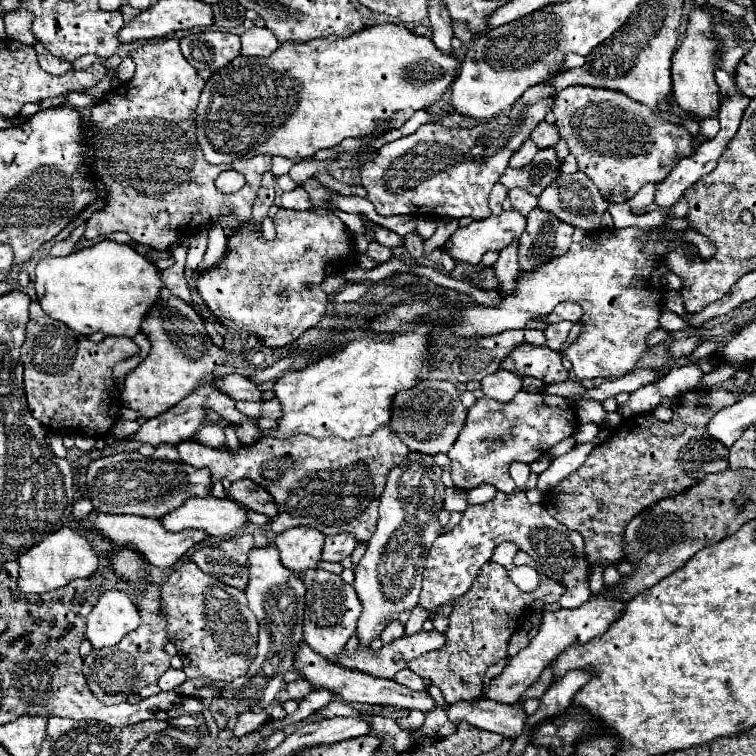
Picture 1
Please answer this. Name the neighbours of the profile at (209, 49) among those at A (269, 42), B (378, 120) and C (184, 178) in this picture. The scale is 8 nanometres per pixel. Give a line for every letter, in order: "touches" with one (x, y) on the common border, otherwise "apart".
A: touches (240, 45)
B: touches (227, 64)
C: touches (185, 57)

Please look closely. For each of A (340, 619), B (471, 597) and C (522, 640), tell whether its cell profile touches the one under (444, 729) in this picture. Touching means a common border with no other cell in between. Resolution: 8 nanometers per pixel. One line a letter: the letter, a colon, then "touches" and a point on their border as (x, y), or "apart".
A: apart
B: touches (441, 693)
C: apart

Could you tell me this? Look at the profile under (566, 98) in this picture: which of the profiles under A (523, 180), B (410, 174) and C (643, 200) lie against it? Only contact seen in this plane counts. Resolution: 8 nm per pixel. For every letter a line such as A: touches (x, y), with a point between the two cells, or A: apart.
A: touches (556, 156)
B: touches (554, 102)
C: touches (640, 188)

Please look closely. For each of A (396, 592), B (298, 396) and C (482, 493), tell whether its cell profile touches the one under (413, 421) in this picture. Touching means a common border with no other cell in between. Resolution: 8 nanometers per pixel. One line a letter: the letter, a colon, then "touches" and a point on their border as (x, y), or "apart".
A: touches (422, 452)
B: touches (398, 393)
C: apart

